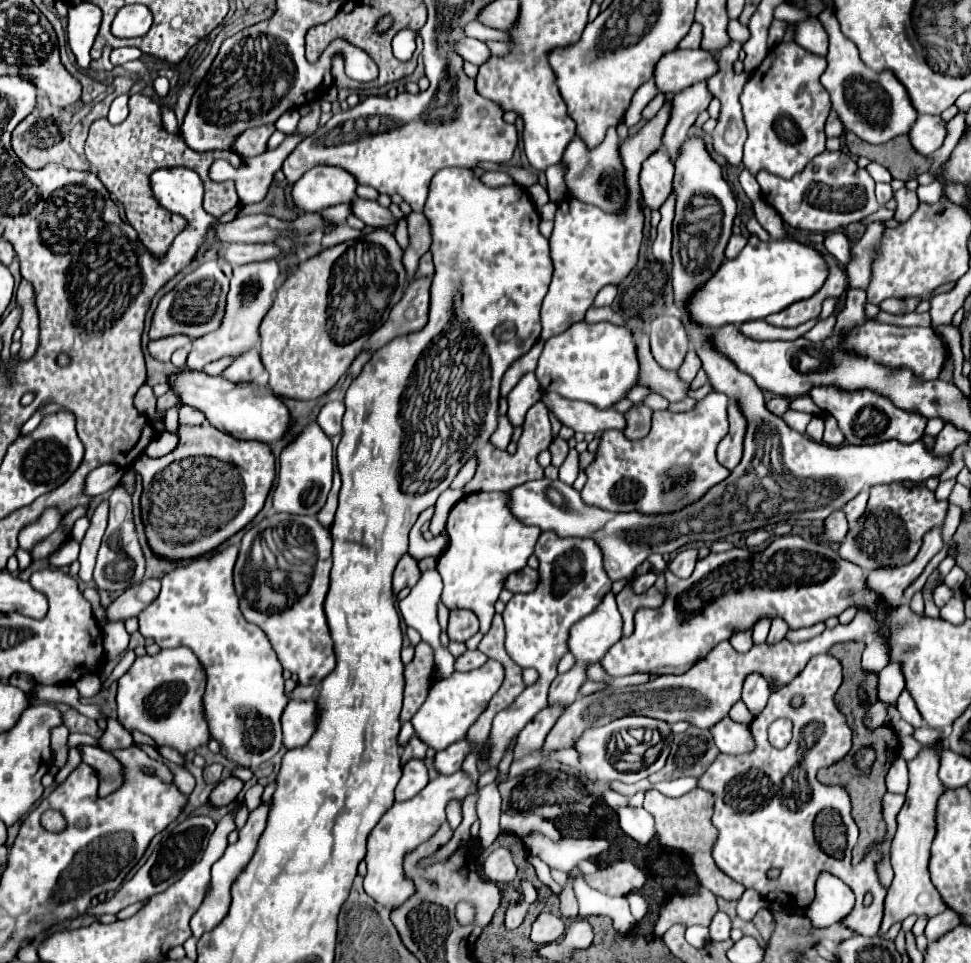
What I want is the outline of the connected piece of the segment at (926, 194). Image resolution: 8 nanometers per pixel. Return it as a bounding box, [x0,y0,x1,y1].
[916,180,942,204]

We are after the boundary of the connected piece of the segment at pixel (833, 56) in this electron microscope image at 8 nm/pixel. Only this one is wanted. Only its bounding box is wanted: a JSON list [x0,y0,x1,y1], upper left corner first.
[818,10,918,144]

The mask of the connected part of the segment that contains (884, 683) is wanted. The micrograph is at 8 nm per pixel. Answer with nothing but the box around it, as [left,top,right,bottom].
[878,662,904,704]

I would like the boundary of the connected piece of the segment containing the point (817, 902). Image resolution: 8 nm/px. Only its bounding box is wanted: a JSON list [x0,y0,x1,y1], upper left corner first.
[804,872,854,928]

